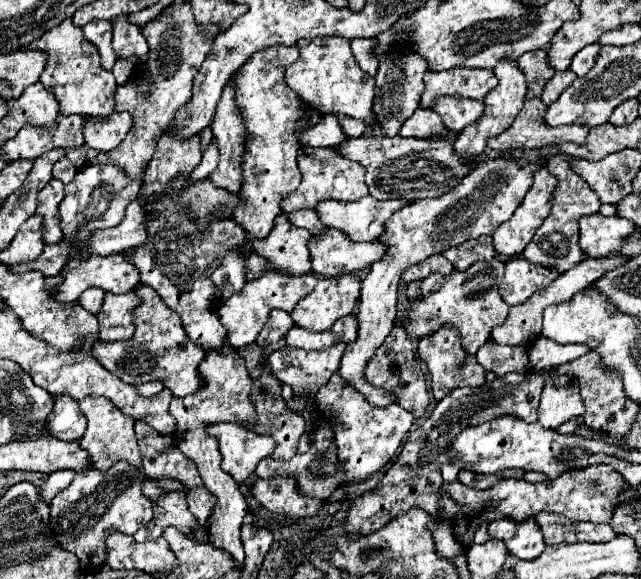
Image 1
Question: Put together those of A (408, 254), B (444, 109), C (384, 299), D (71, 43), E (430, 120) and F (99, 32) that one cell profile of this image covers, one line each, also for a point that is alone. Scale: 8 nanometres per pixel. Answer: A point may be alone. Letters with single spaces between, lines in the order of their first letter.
A C
B
D
E
F

